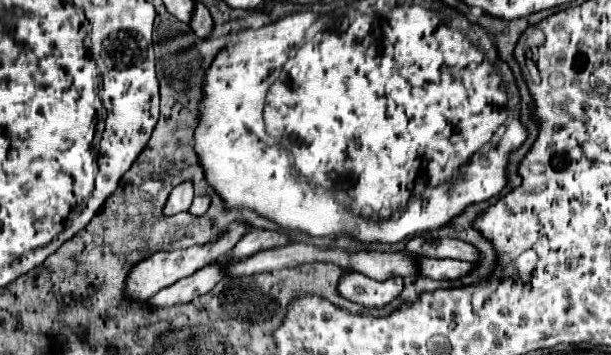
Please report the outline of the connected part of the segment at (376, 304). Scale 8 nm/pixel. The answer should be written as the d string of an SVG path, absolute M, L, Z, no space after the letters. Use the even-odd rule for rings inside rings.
M349 273L339 283L339 293L367 309L381 309L397 299L403 291L403 279L391 277L387 281L373 281L361 273Z

